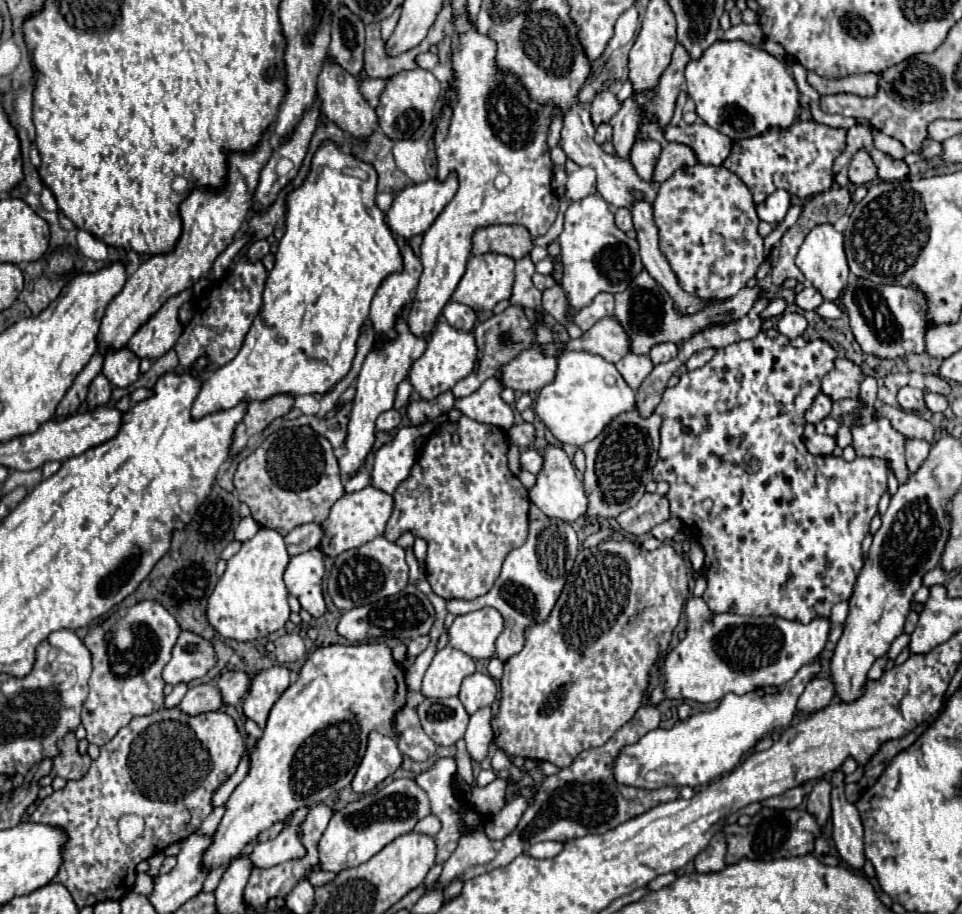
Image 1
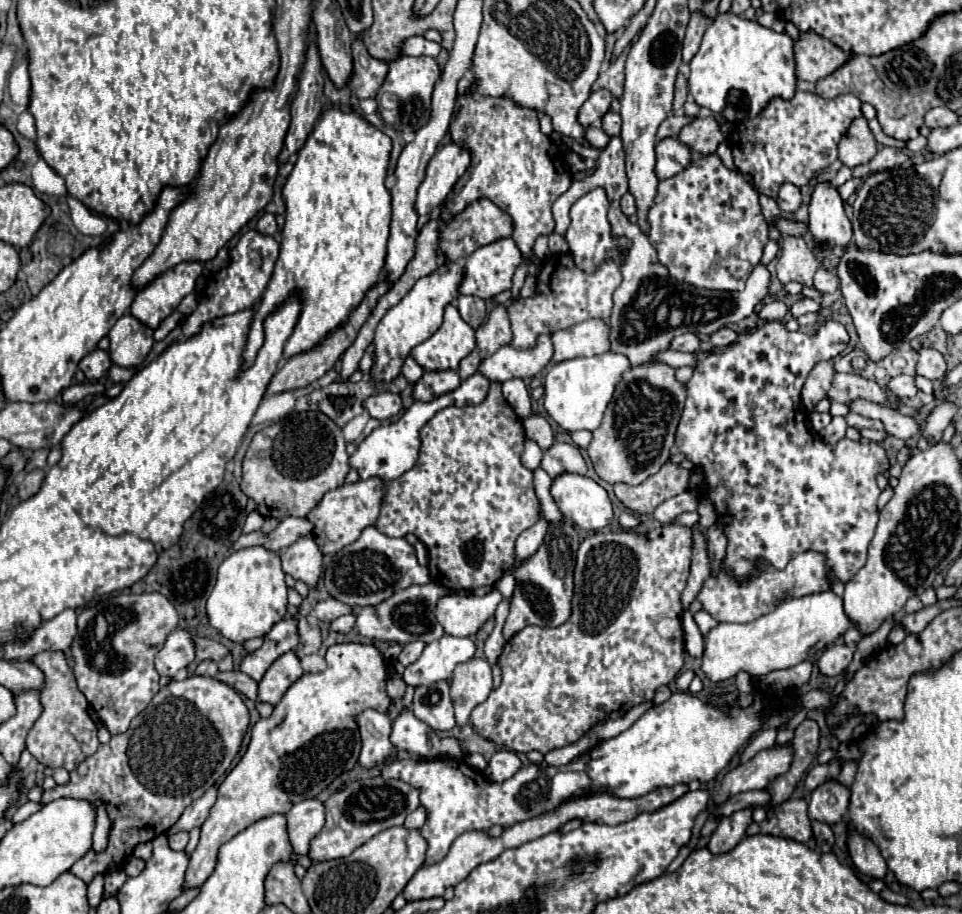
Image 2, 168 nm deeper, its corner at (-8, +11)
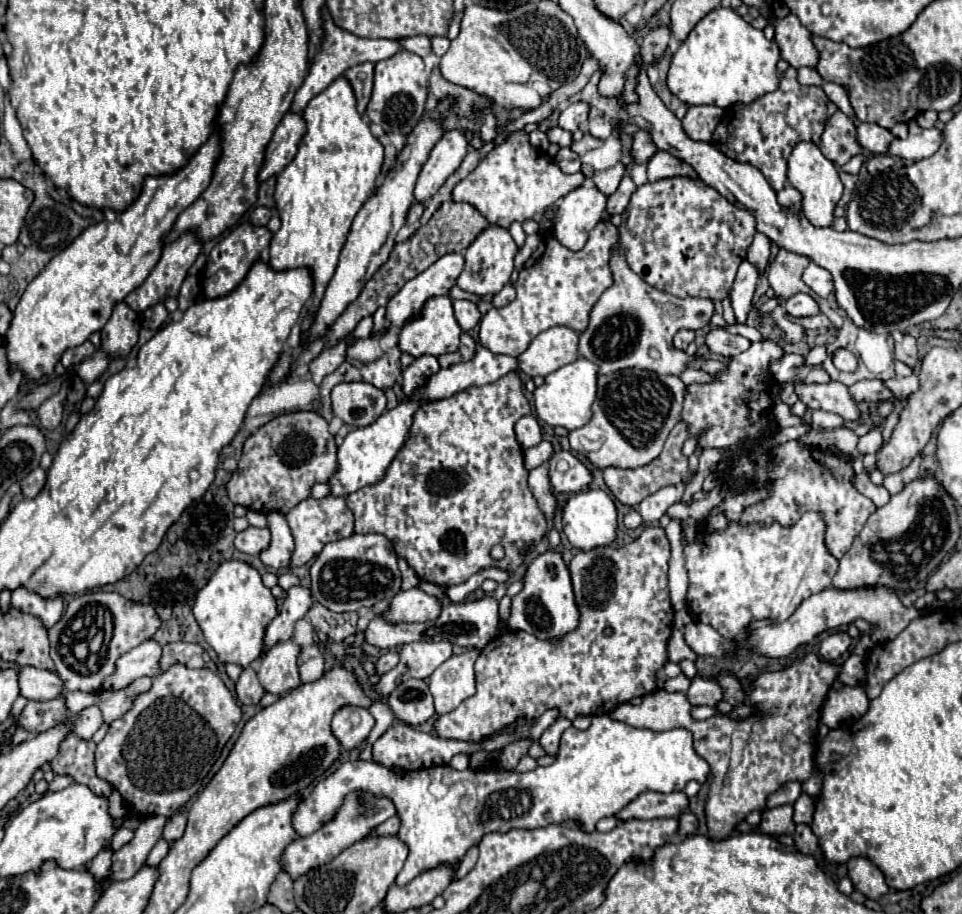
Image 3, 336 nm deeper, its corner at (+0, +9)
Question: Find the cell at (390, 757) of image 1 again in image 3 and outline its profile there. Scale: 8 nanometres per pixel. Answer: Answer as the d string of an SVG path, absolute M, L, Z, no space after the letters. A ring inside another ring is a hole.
M340 707L332 719L332 733L340 741L340 745L350 751L356 749L374 727L374 717L364 707Z

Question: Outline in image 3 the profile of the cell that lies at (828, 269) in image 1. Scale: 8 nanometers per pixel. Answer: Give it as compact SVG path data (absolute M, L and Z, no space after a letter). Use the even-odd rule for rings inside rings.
M812 141L796 143L796 147L792 149L792 155L788 159L788 181L802 193L802 197L804 197L802 211L806 213L806 217L810 217L810 221L814 221L814 225L830 227L830 223L834 219L834 215L832 215L834 207L836 207L838 199L842 197L842 181L838 177L836 165L820 153L816 143L812 143Z

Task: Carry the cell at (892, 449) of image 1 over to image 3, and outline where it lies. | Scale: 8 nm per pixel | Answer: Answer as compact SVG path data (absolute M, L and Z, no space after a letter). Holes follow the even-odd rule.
M822 409L812 411L812 427L814 429L832 429L832 427L840 427L842 423L844 423L844 419L836 413L828 413Z

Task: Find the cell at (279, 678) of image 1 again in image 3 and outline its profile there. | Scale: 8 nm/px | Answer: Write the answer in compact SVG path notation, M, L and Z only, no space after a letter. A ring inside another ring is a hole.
M292 639L280 641L264 653L258 665L258 679L268 693L286 695L292 689L300 687L302 681L298 677L298 655L300 645L296 645Z

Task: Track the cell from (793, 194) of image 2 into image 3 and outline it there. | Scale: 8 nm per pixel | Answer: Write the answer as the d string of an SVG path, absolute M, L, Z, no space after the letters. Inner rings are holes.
M784 185L784 189L780 189L776 195L778 195L778 203L780 205L796 207L796 209L802 207L802 193L796 191L792 185Z

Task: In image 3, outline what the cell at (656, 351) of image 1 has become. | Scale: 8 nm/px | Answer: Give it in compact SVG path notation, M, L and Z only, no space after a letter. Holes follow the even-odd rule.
M680 329L676 335L674 335L674 347L678 349L686 349L688 343L694 341L694 331L690 329Z

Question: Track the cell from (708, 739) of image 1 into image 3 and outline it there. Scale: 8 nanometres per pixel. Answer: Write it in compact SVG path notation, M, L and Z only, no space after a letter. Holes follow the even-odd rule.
M594 715L586 731L568 727L562 733L560 753L552 765L526 773L498 769L456 771L450 765L396 773L374 765L374 761L346 761L300 801L292 823L298 835L312 835L336 817L348 793L366 791L376 797L388 797L400 817L396 837L408 845L408 859L396 877L396 885L402 887L438 865L458 869L470 845L478 845L488 833L538 829L548 823L568 821L578 823L586 833L594 833L594 825L602 817L616 815L640 793L684 791L690 779L704 783L708 773L706 761L694 753L690 731L636 729L608 715Z

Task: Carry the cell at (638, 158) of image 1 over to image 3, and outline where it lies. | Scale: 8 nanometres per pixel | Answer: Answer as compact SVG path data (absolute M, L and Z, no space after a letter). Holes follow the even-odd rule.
M656 151L656 155L648 161L648 181L658 181L658 179L668 179L668 177L690 177L698 179L698 173L690 165L686 165L682 159L666 153L666 151Z

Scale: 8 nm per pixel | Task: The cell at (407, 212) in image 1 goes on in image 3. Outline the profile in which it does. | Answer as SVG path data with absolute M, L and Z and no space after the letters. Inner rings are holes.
M452 129L442 135L442 139L434 145L416 181L414 197L418 203L426 203L442 187L442 183L460 167L468 151L466 147L468 141L464 129Z

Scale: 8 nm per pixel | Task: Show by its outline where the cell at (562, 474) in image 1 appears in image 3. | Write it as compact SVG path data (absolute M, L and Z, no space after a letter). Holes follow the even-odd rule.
M588 489L568 499L562 513L562 523L564 523L564 533L574 549L590 551L596 547L608 547L616 539L616 527L618 527L616 505L608 493L600 489Z

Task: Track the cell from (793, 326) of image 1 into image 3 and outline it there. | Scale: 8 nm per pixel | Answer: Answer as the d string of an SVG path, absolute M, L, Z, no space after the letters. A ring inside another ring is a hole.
M796 293L792 295L786 303L784 303L788 315L792 317L810 317L810 315L818 315L818 303L808 295L808 293Z

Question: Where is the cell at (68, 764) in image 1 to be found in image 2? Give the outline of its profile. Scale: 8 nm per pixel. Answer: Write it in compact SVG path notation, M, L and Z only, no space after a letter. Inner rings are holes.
M42 653L36 659L36 665L46 675L46 691L42 691L42 705L44 711L40 719L34 723L34 727L28 733L26 747L28 751L50 769L64 767L66 771L74 769L80 761L96 753L98 749L98 737L96 737L96 725L88 715L88 703L86 697L78 691L74 683L74 673L70 669L68 659L62 653Z

